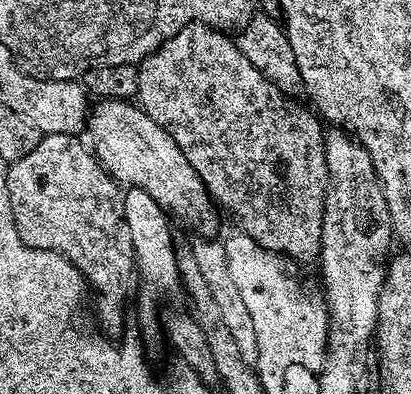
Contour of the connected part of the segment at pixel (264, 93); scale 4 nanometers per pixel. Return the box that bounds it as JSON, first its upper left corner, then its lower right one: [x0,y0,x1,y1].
[136,22,328,261]

